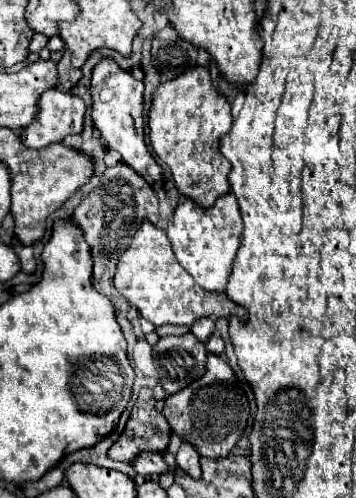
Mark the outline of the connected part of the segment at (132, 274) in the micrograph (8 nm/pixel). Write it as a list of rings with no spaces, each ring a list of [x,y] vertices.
[[[148,221],[142,223],[130,247],[120,255],[114,275],[114,287],[132,307],[140,311],[144,319],[148,319],[156,327],[166,323],[192,325],[194,319],[202,317],[230,317],[238,309],[224,293],[204,291],[176,261],[164,229],[158,229]]]

